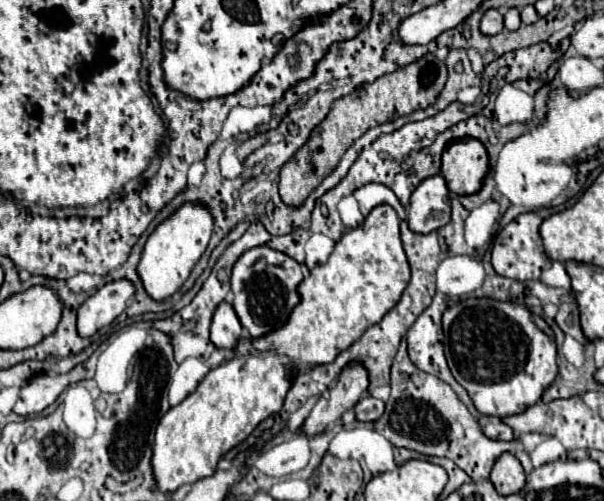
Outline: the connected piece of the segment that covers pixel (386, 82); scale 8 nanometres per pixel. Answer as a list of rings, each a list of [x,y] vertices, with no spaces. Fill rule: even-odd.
[[[425,54],[425,58],[403,66],[401,70],[395,70],[393,74],[385,74],[377,78],[373,84],[365,84],[357,88],[353,94],[343,96],[333,102],[327,118],[317,126],[317,130],[311,134],[307,144],[297,150],[297,154],[281,168],[279,174],[279,196],[287,206],[299,208],[305,204],[307,196],[323,182],[325,176],[329,176],[345,150],[369,128],[375,128],[375,124],[391,122],[399,116],[411,114],[419,108],[431,106],[437,96],[443,90],[443,84],[447,80],[447,68],[445,62],[437,60],[435,54]]]

